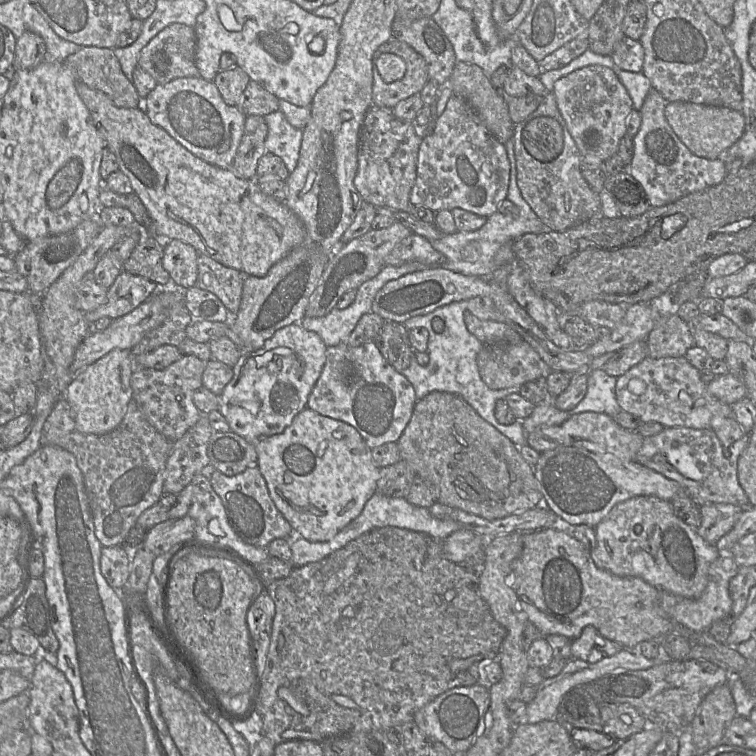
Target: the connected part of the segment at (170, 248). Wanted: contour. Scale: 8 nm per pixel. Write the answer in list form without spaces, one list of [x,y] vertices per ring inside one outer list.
[[[164,240],[163,268],[171,280],[185,290],[196,286],[199,253],[191,245],[181,240]]]

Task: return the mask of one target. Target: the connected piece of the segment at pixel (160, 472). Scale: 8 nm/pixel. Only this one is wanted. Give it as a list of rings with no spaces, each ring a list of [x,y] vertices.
[[[65,398],[59,399],[43,425],[41,446],[58,446],[72,453],[82,472],[85,490],[93,517],[94,533],[103,547],[121,546],[138,517],[159,502],[164,493],[166,462],[173,442],[158,432],[146,419],[137,403],[131,399],[122,422],[103,435],[85,434],[77,430],[72,409]]]

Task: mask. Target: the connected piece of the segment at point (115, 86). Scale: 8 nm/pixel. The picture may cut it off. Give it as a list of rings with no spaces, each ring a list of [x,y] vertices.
[[[85,46],[63,61],[77,80],[104,92],[118,106],[141,107],[142,99],[123,73],[113,48]]]

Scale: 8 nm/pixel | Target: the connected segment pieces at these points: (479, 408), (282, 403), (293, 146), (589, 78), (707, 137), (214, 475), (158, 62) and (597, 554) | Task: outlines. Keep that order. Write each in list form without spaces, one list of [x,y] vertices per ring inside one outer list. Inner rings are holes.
[[[475,297],[444,305],[426,315],[419,315],[407,319],[402,324],[410,331],[414,328],[425,328],[428,333],[427,354],[429,362],[425,366],[417,363],[412,358],[409,366],[401,374],[412,384],[417,400],[422,399],[430,392],[441,391],[459,395],[489,424],[494,426],[499,432],[509,438],[517,447],[521,447],[526,442],[526,433],[523,423],[516,420],[509,425],[501,424],[495,418],[495,405],[499,399],[504,399],[512,393],[519,393],[520,386],[492,390],[481,379],[478,366],[477,354],[484,345],[466,328],[465,314],[470,313],[481,320],[492,320],[507,323],[506,317],[497,309],[494,303],[487,297]],[[434,318],[440,318],[444,322],[444,330],[436,333],[432,327]]]
[[[293,323],[277,330],[261,349],[243,352],[233,366],[232,380],[219,397],[219,411],[226,418],[231,431],[253,443],[282,433],[295,416],[307,407],[310,393],[325,365],[326,350],[327,346],[317,333],[306,330],[300,323]]]
[[[280,110],[264,118],[268,126],[265,152],[279,156],[288,172],[293,172],[300,156],[303,130],[293,127]]]
[[[595,64],[575,70],[555,82],[553,93],[584,164],[602,164],[617,154],[620,141],[626,135],[627,119],[634,108],[630,95],[612,69]]]
[[[668,102],[665,117],[686,147],[696,156],[706,159],[723,158],[726,150],[737,142],[745,130],[742,112],[727,108],[685,102]]]
[[[251,465],[234,476],[227,476],[215,469],[209,469],[206,473],[223,502],[231,526],[244,543],[266,548],[274,539],[288,539],[293,535],[292,526],[276,507],[257,465]]]
[[[173,23],[155,35],[141,50],[138,66],[148,72],[157,82],[165,84],[177,78],[200,76],[195,63],[197,36],[193,27]]]
[[[635,496],[615,505],[595,527],[596,545],[591,549],[595,565],[620,577],[639,577],[660,591],[684,598],[701,596],[708,582],[708,570],[718,558],[716,545],[707,543],[675,513],[671,501],[655,496]]]

